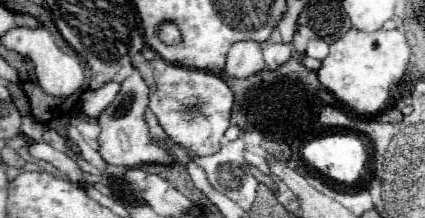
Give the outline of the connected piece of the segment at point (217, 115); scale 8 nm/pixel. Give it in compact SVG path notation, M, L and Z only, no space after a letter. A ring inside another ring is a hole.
M154 59L138 65L138 69L146 75L146 81L154 89L150 95L150 109L156 115L164 115L160 121L160 127L166 131L166 135L186 147L190 153L202 157L212 155L220 149L220 141L230 127L230 111L234 105L234 95L230 87L216 75L208 71L188 69L174 63L168 63L164 59ZM178 111L188 111L188 117L178 115ZM166 115L174 115L166 119Z

